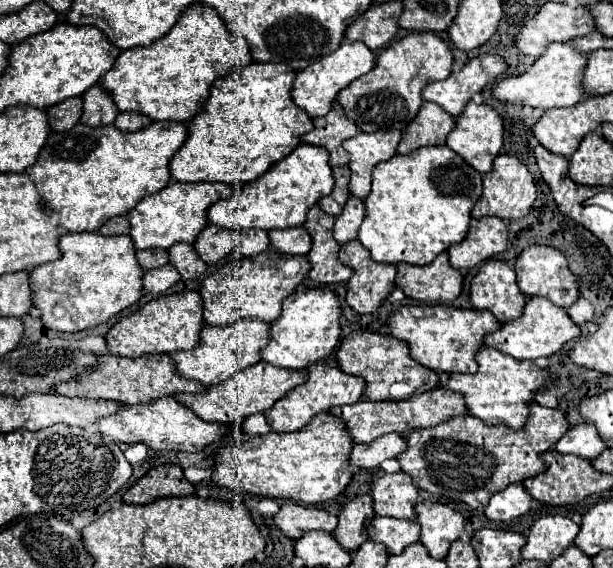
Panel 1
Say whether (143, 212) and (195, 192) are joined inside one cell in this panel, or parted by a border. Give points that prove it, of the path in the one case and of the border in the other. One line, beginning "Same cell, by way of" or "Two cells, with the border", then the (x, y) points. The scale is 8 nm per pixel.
Same cell, by way of (156, 208), (182, 223), (187, 215)

